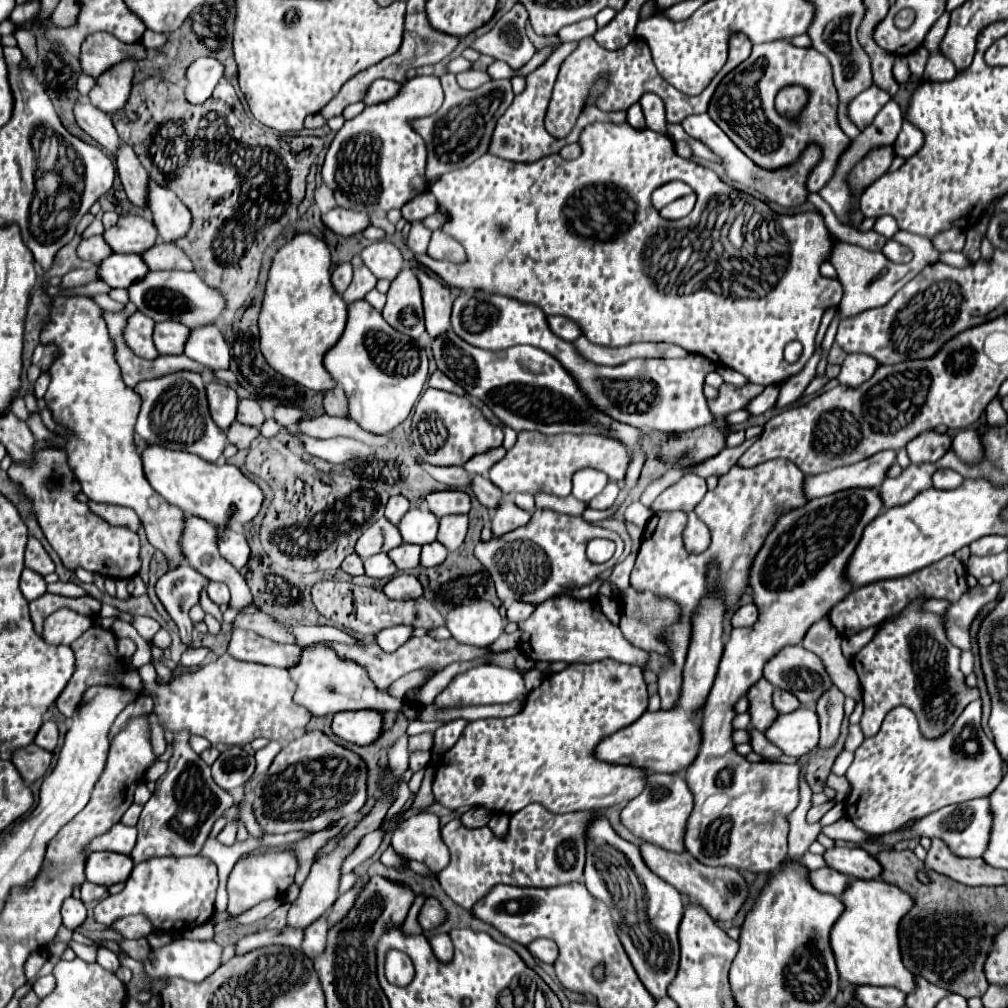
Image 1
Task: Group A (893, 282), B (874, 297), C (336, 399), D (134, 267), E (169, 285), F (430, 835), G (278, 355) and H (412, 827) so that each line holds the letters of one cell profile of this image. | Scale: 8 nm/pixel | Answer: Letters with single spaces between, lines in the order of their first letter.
A B
C
D
E
F H
G

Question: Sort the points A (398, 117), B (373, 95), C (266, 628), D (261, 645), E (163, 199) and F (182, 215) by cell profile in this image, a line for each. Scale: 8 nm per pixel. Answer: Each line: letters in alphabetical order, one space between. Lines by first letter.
A
B
C
D
E F

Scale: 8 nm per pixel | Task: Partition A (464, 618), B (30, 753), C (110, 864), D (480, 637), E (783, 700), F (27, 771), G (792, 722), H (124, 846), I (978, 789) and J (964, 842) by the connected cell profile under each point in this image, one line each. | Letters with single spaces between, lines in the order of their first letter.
A D
B F
C
E
G
H
I
J

